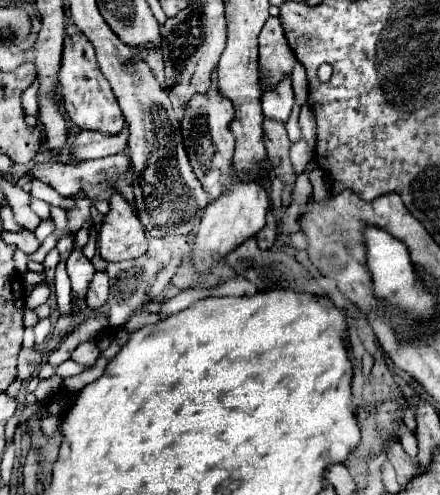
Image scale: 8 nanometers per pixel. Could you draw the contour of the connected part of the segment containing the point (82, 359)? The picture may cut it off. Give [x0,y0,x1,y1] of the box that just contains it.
[72,342,100,366]

